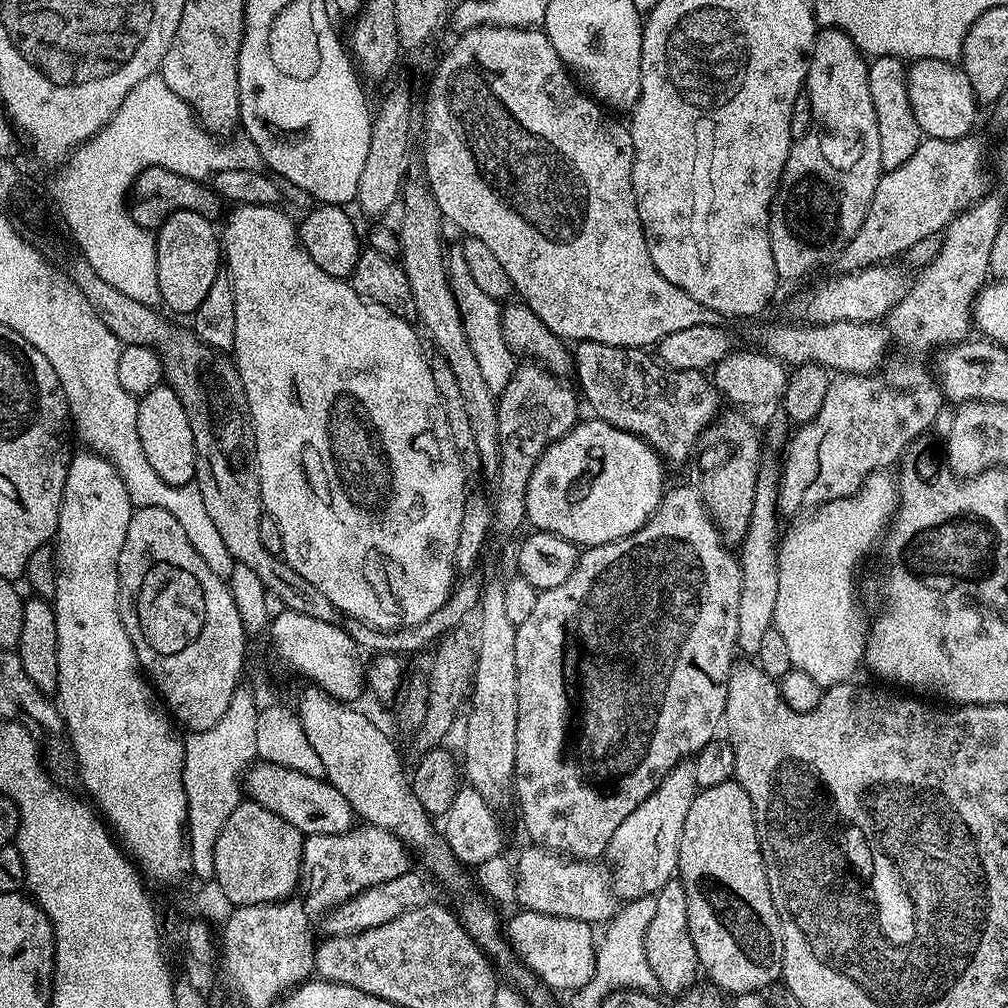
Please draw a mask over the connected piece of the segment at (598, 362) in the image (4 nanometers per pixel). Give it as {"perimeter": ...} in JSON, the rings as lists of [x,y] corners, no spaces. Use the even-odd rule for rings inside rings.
{"perimeter":[[[579,341],[574,348],[574,376],[575,372],[580,383],[579,391],[582,396],[584,391],[583,399],[586,404],[588,399],[595,419],[642,438],[669,465],[687,465],[702,430],[716,419],[722,408],[722,397],[704,372],[665,368],[651,351],[642,348],[619,348],[602,342]]]}

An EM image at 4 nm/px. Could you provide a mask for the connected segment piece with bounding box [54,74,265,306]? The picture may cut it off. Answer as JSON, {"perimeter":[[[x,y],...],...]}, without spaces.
{"perimeter":[[[157,74],[138,82],[138,86],[134,86],[134,90],[126,94],[126,102],[118,106],[114,118],[110,118],[104,129],[94,134],[86,143],[79,144],[71,156],[59,165],[54,204],[63,216],[64,226],[71,232],[80,253],[100,277],[110,282],[114,290],[122,290],[122,294],[138,302],[156,306],[161,303],[156,265],[156,237],[128,213],[130,189],[138,174],[142,174],[142,170],[147,168],[165,168],[171,172],[181,172],[188,180],[204,182],[217,176],[222,170],[258,172],[264,167],[262,154],[252,140],[240,134],[227,142],[221,142],[202,127],[192,107],[182,102],[182,98],[178,98],[178,94],[174,94],[174,90],[170,90],[170,86],[166,86],[164,79]]]}

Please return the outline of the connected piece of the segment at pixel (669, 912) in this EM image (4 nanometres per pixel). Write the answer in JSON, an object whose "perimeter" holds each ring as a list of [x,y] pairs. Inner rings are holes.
{"perimeter":[[[678,878],[666,882],[666,886],[662,886],[655,897],[654,918],[650,918],[650,926],[646,926],[646,962],[650,962],[650,970],[654,970],[654,978],[658,978],[660,992],[669,992],[669,997],[675,998],[691,984],[697,983],[699,976],[696,975],[701,975],[702,969],[694,950],[694,942],[690,938],[690,926],[686,918],[686,890],[682,882]]]}

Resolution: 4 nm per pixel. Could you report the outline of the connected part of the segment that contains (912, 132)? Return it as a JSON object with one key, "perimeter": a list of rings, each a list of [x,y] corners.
{"perimeter":[[[878,56],[869,63],[868,81],[874,114],[878,118],[878,143],[882,146],[882,169],[897,168],[918,150],[922,133],[910,104],[908,69],[899,56]]]}

